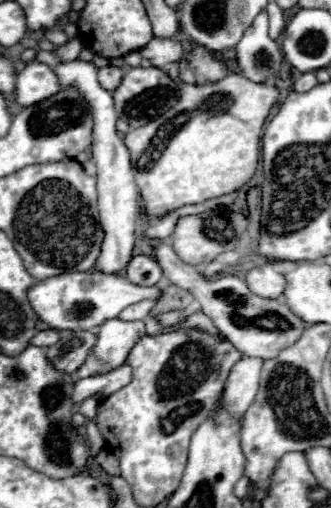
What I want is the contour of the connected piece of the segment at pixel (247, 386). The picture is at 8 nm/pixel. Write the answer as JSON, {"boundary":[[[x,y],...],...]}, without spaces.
{"boundary":[[[242,357],[234,367],[224,387],[224,407],[230,417],[240,419],[246,409],[252,405],[258,393],[262,359],[258,357]]]}

